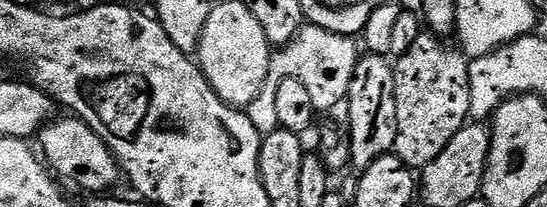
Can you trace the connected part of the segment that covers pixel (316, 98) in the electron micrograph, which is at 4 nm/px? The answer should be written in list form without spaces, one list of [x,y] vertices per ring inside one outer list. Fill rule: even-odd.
[[[309,24],[299,30],[290,44],[273,50],[267,77],[261,82],[259,94],[251,98],[244,109],[261,138],[273,134],[280,127],[274,97],[278,93],[279,84],[285,79],[297,79],[298,82],[305,84],[306,91],[309,92],[310,99],[313,100],[319,114],[324,115],[347,100],[350,83],[353,82],[360,58],[360,51],[354,42],[352,37]]]

